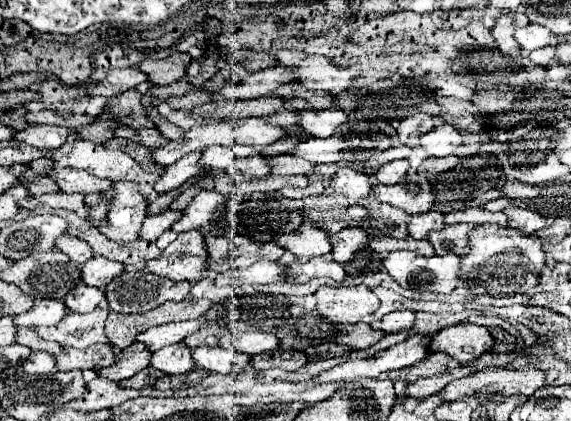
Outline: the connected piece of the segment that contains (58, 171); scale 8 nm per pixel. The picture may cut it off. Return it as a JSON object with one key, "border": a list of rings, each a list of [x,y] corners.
{"border":[[[56,165],[48,175],[58,183],[64,193],[104,193],[106,189],[114,187],[112,179],[100,179],[82,169]]]}

